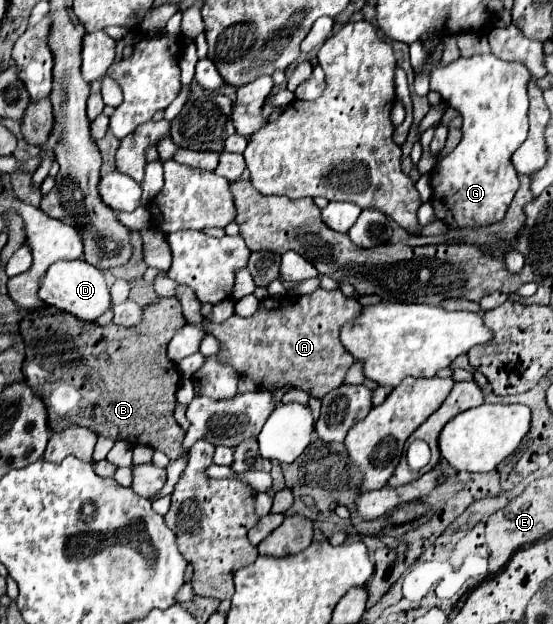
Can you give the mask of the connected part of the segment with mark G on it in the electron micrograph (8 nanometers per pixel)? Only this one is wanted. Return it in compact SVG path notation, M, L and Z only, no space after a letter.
M492 52L470 59L456 59L446 67L438 65L430 71L430 89L438 91L442 101L462 117L462 141L430 173L434 191L432 205L436 217L454 229L450 237L454 237L462 227L500 221L520 187L510 157L522 141L526 141L526 87L530 79L532 75L524 63L502 61Z

